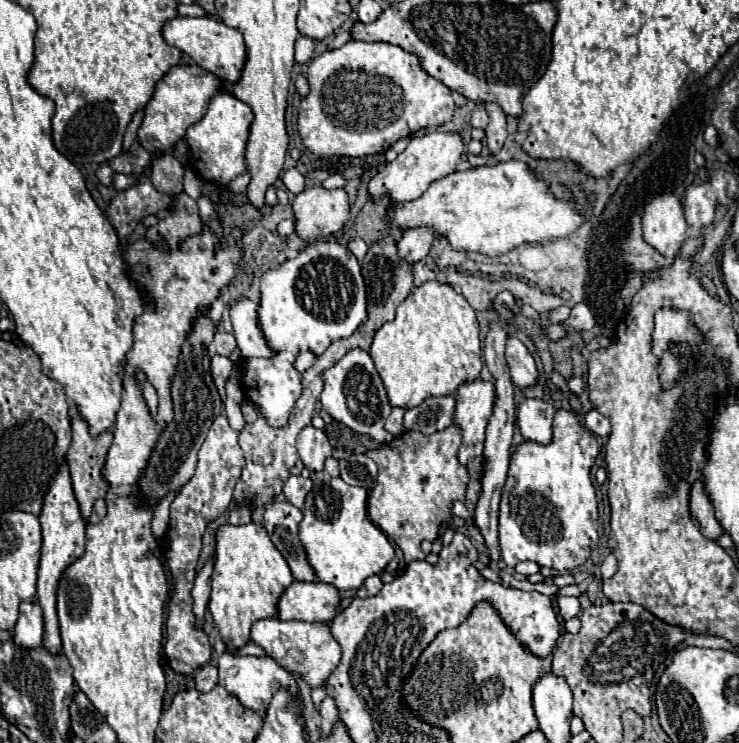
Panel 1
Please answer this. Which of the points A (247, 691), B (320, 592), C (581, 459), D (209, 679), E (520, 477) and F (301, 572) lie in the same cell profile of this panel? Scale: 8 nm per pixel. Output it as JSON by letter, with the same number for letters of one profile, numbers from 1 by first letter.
{"A":1,"B":2,"C":3,"D":4,"E":3,"F":5}

